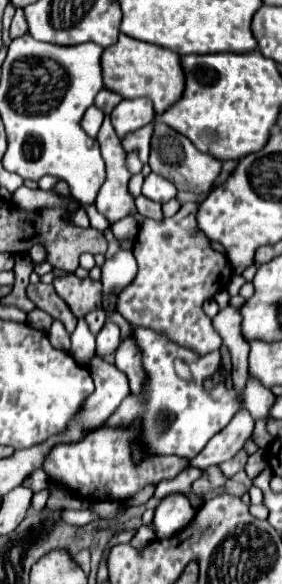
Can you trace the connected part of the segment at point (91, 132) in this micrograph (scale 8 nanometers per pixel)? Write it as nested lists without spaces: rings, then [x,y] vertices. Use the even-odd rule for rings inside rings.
[[[92,105],[90,109],[88,109],[84,114],[81,120],[81,127],[88,136],[96,138],[104,120],[104,117],[104,113],[102,113],[100,109],[96,109],[96,107]]]

